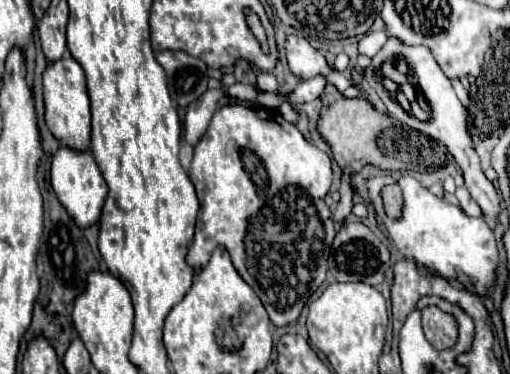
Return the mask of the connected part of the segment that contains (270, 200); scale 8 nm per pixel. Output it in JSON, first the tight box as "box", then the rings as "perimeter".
{"box":[188,105,336,327],"perimeter":[[[226,105],[214,113],[206,133],[194,147],[190,179],[200,201],[196,233],[188,251],[190,267],[206,265],[214,247],[224,245],[236,271],[262,299],[270,321],[278,327],[296,323],[308,297],[326,279],[326,261],[336,235],[332,213],[324,201],[332,183],[330,157],[308,143],[296,125],[282,119],[276,109]]]}

